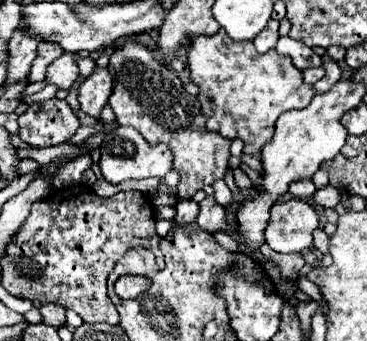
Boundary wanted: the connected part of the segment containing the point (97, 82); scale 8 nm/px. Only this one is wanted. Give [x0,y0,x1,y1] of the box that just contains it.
[79,67,113,119]

